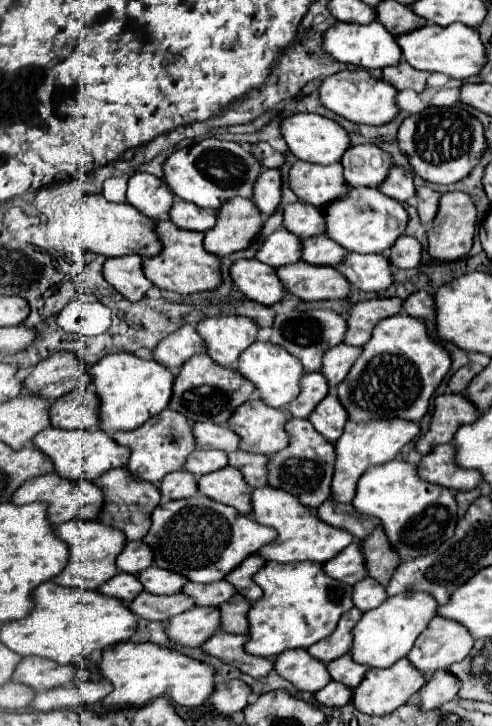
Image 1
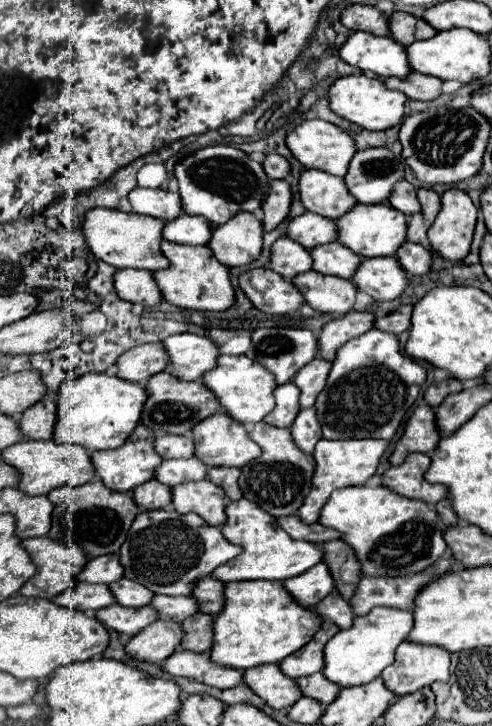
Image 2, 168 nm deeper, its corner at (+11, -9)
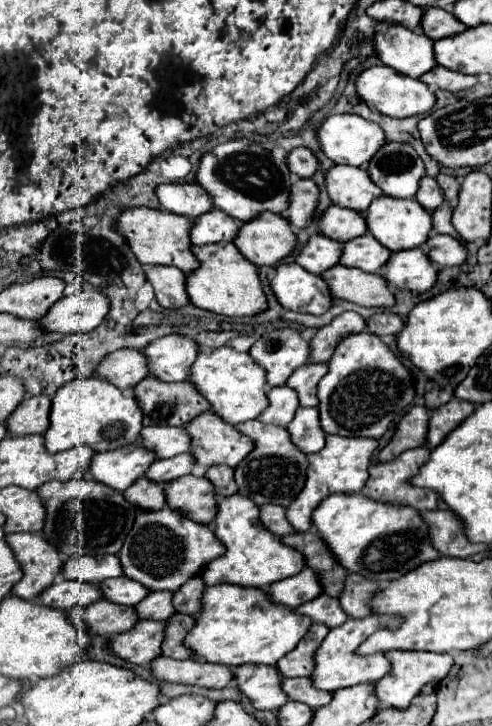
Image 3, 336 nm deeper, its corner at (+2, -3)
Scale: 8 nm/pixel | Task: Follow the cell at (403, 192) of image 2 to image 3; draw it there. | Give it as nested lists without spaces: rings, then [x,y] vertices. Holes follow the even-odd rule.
[[[424,176],[420,180],[420,190],[416,194],[416,200],[428,210],[428,212],[434,212],[442,202],[444,202],[444,192],[440,190],[438,182],[430,176]]]

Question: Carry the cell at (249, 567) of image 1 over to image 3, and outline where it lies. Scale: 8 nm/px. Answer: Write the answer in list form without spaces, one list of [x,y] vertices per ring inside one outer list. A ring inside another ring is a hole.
[[[194,576],[190,578],[190,582],[182,584],[174,596],[172,596],[172,604],[176,608],[178,614],[198,614],[200,612],[200,598],[202,598],[202,592],[204,592],[204,582],[200,580],[200,576]]]

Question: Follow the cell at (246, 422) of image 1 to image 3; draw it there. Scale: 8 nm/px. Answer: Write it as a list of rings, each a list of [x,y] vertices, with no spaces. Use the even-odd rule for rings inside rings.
[[[202,412],[194,422],[188,422],[186,432],[192,438],[190,450],[194,452],[194,460],[202,466],[220,462],[234,468],[252,450],[252,440],[214,412]]]

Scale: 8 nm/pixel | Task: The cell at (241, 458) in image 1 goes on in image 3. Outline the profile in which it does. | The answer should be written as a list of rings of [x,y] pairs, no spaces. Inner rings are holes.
[[[210,466],[206,472],[206,478],[214,484],[214,490],[220,498],[232,496],[238,492],[234,482],[234,470],[230,466]]]

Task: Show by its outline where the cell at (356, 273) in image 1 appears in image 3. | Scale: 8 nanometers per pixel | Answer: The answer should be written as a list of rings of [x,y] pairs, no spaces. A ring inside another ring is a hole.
[[[422,248],[402,250],[392,256],[394,258],[390,258],[384,270],[388,284],[396,286],[398,290],[412,290],[416,294],[428,292],[436,284],[438,268],[430,262]]]

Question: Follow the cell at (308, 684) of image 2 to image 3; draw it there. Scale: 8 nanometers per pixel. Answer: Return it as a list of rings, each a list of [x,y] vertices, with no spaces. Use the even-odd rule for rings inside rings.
[[[286,678],[286,680],[282,680],[282,690],[286,692],[286,696],[290,700],[302,702],[302,704],[310,706],[312,710],[316,710],[332,700],[332,694],[324,692],[324,690],[316,690],[310,684],[310,678]]]

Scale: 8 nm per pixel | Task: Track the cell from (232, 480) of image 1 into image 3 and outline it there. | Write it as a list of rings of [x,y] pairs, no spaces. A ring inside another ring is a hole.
[[[192,474],[176,478],[164,486],[166,506],[186,514],[194,522],[210,524],[216,516],[216,494],[208,478],[196,478]]]

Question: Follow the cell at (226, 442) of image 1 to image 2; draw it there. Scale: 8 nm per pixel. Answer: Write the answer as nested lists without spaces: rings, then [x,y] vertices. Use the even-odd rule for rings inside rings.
[[[159,436],[155,450],[167,458],[191,458],[195,454],[195,440],[193,436]]]

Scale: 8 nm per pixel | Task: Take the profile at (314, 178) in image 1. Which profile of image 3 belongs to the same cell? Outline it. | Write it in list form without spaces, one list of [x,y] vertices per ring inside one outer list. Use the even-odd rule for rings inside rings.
[[[334,166],[326,174],[326,188],[334,204],[366,212],[370,202],[382,196],[382,190],[370,180],[364,168]]]

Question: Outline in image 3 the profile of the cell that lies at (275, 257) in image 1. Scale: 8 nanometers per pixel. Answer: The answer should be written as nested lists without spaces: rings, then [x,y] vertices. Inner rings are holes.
[[[322,234],[310,236],[308,244],[302,248],[302,252],[298,254],[296,262],[310,270],[312,274],[322,274],[326,270],[330,270],[332,266],[336,266],[340,262],[342,256],[342,242],[338,240],[330,240]]]

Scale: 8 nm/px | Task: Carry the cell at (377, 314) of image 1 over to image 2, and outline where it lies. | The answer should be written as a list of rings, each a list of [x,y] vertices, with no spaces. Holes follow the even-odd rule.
[[[351,310],[343,318],[331,320],[323,326],[323,332],[319,336],[319,356],[325,360],[335,360],[337,348],[341,348],[345,342],[365,334],[375,324],[373,312],[357,312]]]

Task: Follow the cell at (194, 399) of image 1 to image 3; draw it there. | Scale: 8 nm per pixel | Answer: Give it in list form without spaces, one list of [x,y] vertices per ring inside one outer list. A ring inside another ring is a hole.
[[[146,376],[134,386],[134,398],[144,414],[144,426],[186,426],[194,416],[210,410],[208,400],[204,400],[190,382],[166,384],[154,376]]]

